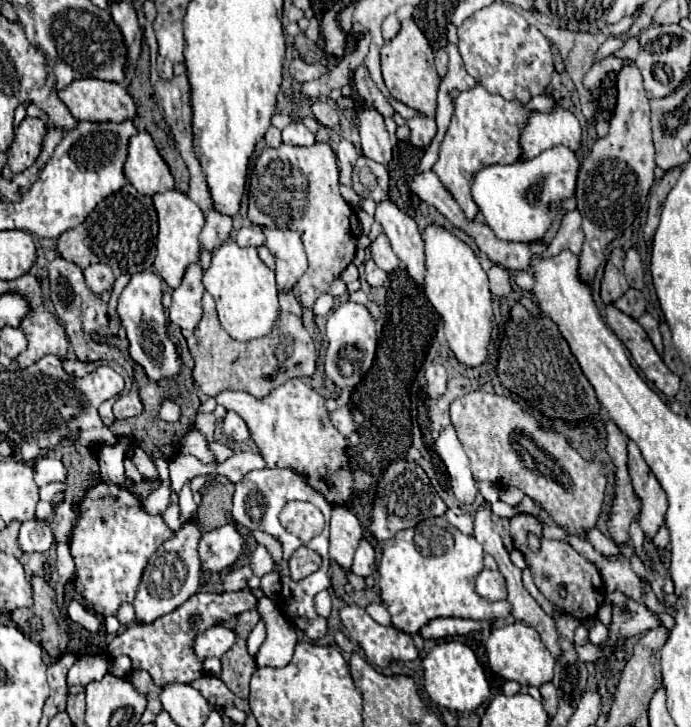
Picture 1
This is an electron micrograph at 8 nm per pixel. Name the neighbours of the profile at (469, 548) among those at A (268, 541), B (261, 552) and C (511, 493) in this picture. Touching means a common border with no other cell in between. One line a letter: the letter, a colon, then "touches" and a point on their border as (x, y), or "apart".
A: apart
B: apart
C: apart

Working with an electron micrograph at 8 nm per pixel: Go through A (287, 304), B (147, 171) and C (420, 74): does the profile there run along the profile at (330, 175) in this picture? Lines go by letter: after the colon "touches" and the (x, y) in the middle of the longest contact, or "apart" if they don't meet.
A: touches (297, 299)
B: apart
C: apart

